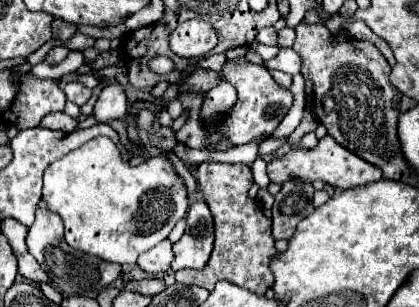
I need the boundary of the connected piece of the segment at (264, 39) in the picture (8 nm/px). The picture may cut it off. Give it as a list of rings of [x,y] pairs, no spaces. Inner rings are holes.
[[[273,27],[263,28],[255,40],[266,45],[277,45],[277,30]]]

